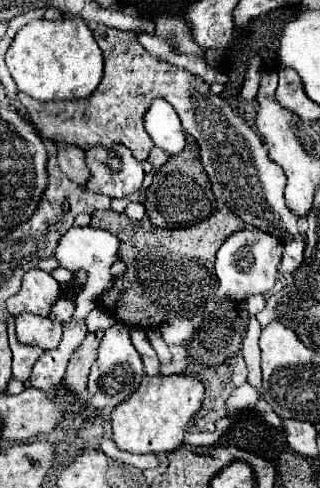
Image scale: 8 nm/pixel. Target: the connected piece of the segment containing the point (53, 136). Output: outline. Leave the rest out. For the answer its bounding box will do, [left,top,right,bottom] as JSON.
[17,24,293,242]

